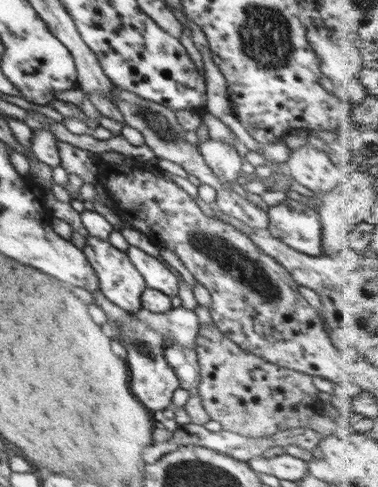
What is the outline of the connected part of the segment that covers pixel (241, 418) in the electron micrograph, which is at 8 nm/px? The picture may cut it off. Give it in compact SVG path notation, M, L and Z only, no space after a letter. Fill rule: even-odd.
M200 324L194 347L200 366L200 383L197 388L201 406L210 419L221 423L223 430L249 438L268 438L290 428L304 428L313 414L320 414L327 388L307 373L300 373L270 363L241 349L215 324Z

